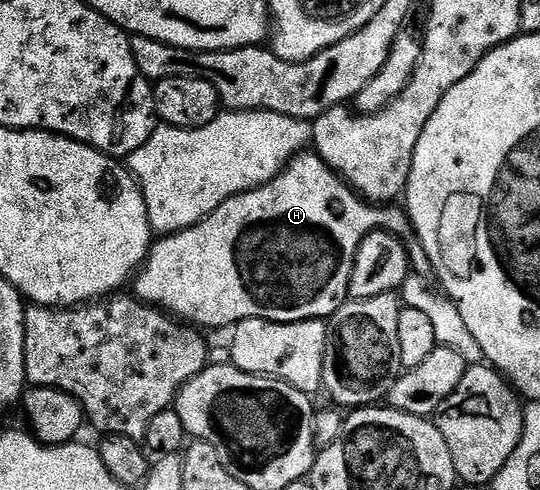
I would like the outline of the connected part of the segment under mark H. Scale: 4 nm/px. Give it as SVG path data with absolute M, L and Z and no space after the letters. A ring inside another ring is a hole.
M302 151L286 165L285 170L275 179L271 179L258 189L249 189L246 193L235 195L227 199L210 217L203 218L198 225L191 226L178 233L171 233L154 240L149 246L149 253L145 256L144 264L135 274L137 290L135 296L138 301L144 301L146 305L155 305L158 309L164 309L166 313L188 323L194 327L209 329L221 329L224 325L236 326L239 321L247 319L263 319L264 321L278 321L279 323L295 323L296 321L319 321L333 316L333 312L349 297L349 279L353 270L355 255L359 249L359 243L368 233L374 231L392 231L402 239L414 236L413 226L409 223L406 210L398 207L382 207L377 203L370 203L364 197L353 192L345 179L327 168L325 160L318 157L316 152Z

